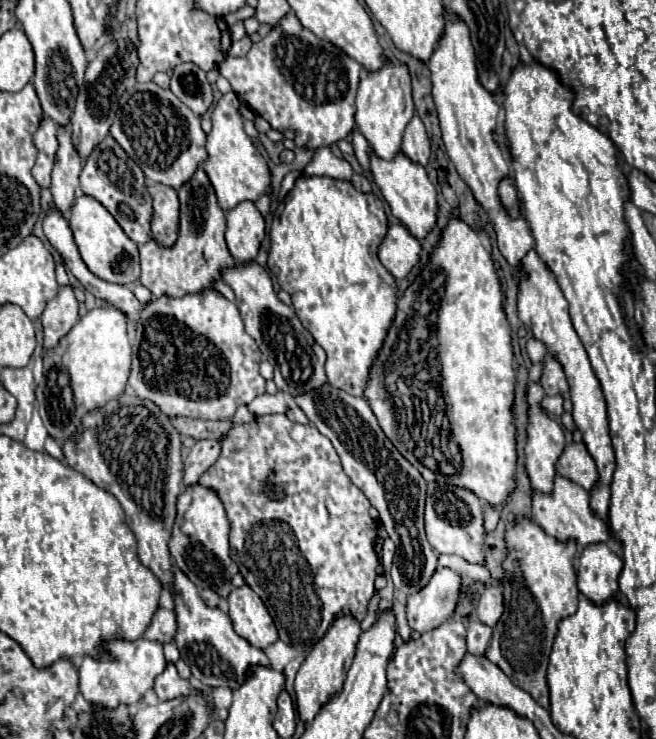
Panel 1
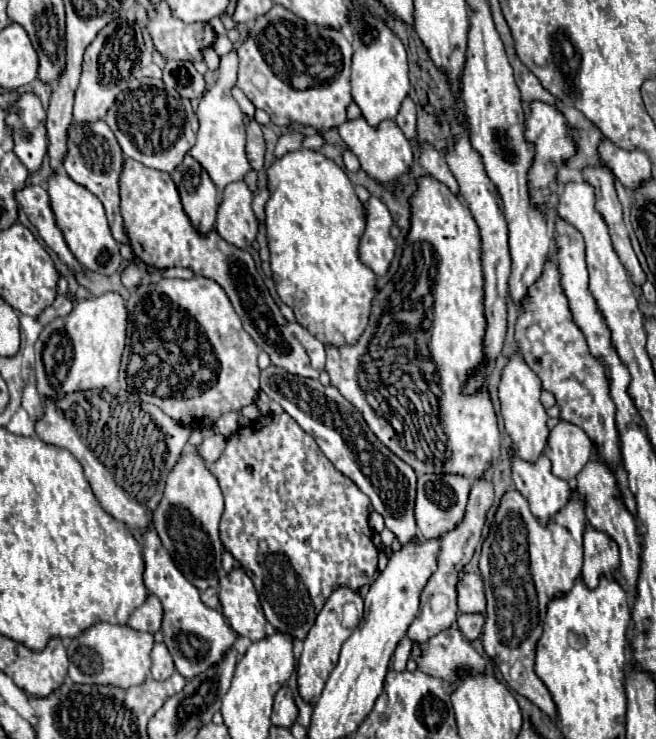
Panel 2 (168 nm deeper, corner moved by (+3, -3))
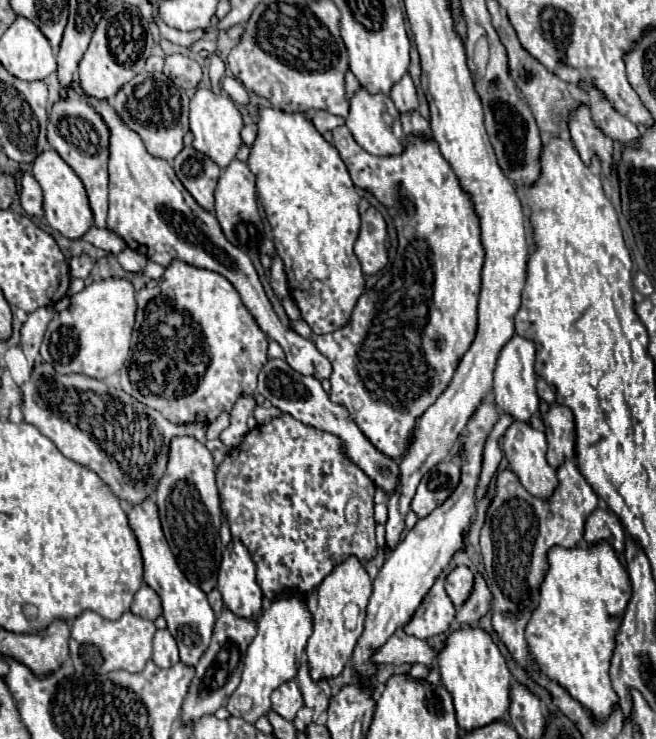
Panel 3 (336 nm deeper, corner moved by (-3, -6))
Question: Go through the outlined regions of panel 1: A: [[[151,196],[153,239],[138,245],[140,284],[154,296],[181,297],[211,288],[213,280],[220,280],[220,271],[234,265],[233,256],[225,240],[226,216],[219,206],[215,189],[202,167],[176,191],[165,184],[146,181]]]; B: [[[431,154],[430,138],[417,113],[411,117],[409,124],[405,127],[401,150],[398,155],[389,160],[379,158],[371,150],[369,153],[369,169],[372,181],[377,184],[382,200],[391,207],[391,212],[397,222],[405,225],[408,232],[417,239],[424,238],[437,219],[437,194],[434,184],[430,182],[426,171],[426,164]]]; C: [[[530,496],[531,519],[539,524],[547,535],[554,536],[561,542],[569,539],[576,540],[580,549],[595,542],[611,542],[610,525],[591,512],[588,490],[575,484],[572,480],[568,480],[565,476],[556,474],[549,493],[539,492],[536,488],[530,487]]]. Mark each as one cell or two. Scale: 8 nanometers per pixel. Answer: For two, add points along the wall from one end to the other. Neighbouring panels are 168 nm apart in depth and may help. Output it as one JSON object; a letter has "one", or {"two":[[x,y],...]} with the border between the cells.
{"A":{"two":[[178,191],[179,220],[177,238],[168,247],[164,247],[152,239]]},"B":{"two":[[400,151],[413,159],[425,167]]},"C":"one"}

